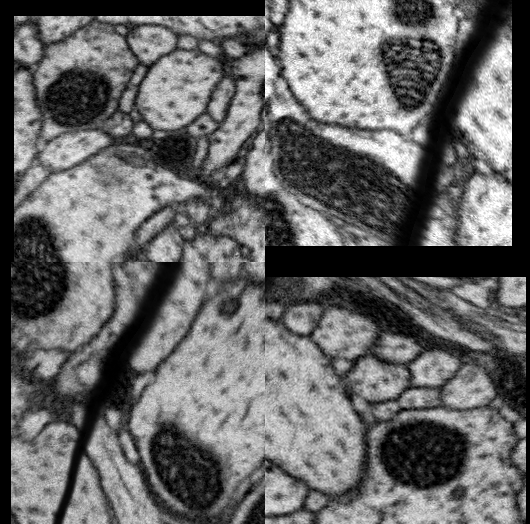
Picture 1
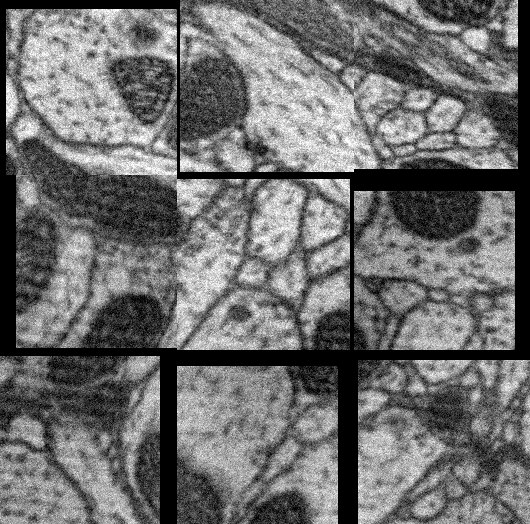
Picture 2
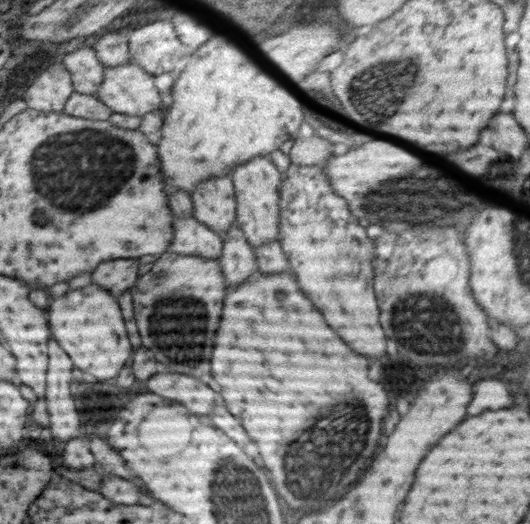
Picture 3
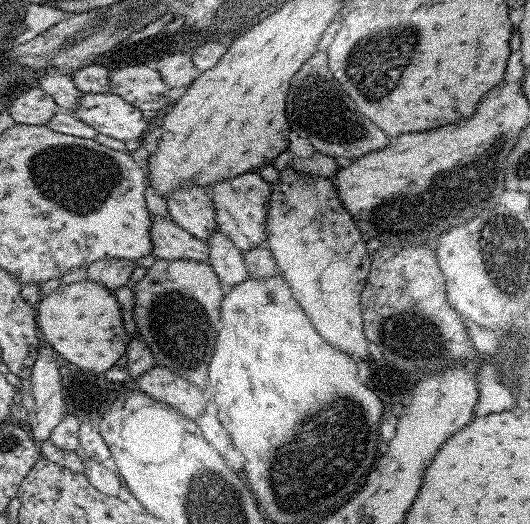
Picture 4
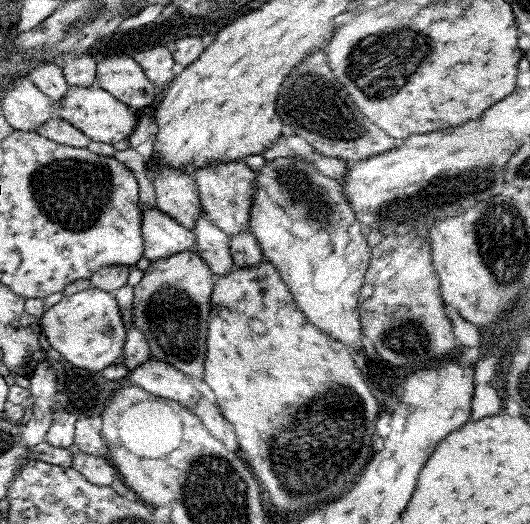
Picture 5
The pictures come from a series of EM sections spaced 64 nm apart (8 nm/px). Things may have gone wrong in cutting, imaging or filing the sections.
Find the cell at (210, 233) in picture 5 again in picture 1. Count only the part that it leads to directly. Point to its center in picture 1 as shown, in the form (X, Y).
(23, 45)

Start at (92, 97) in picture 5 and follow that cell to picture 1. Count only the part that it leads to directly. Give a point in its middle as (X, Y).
(375, 380)

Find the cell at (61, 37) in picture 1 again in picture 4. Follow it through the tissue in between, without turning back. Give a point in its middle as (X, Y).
(167, 242)

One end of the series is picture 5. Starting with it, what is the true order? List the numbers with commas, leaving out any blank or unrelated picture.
5, 4, 3, 2, 1

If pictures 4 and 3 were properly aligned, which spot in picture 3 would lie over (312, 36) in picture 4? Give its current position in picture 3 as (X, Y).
(316, 60)

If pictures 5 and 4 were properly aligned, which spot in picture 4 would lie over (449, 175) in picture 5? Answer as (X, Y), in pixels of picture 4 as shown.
(444, 178)

